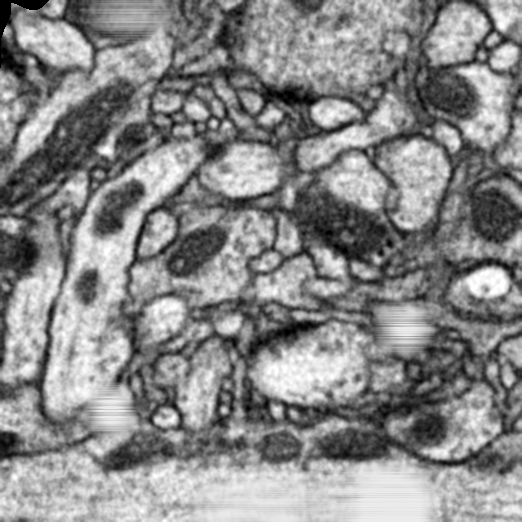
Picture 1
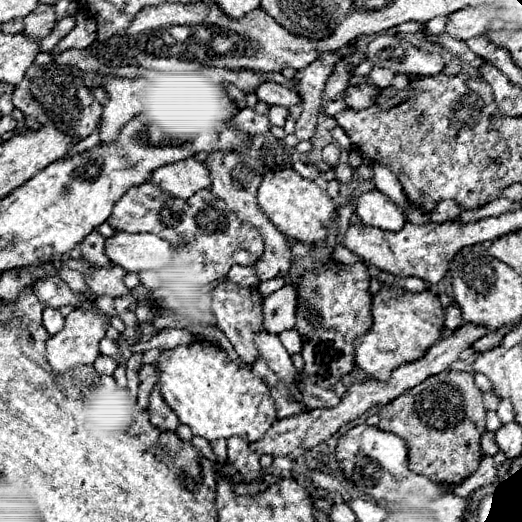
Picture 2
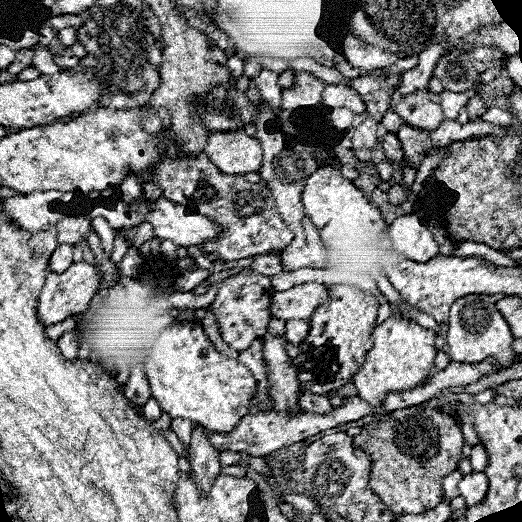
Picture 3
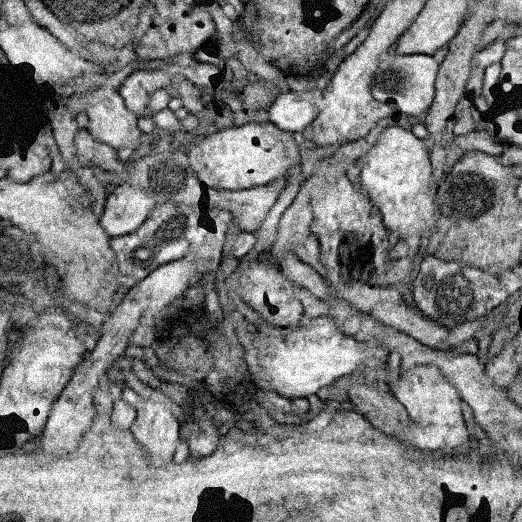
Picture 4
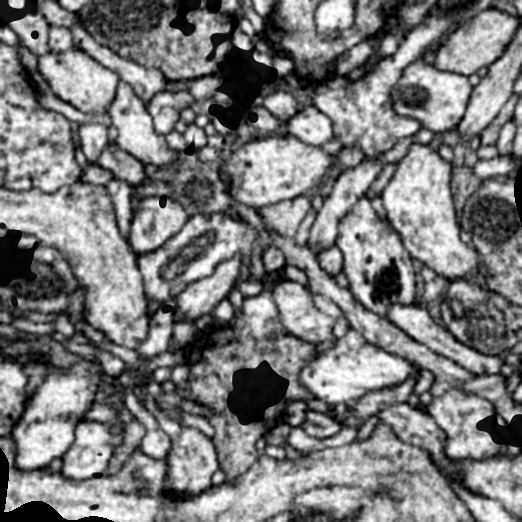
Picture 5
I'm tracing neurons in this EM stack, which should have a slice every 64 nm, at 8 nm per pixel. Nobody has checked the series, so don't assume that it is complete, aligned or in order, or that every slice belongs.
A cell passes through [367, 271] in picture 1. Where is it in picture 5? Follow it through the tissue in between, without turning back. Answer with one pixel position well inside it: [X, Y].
[332, 261]

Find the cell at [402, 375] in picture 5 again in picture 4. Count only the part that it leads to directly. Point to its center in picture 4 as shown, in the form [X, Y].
[297, 365]

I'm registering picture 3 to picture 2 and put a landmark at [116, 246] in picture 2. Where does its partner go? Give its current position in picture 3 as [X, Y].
[148, 206]

